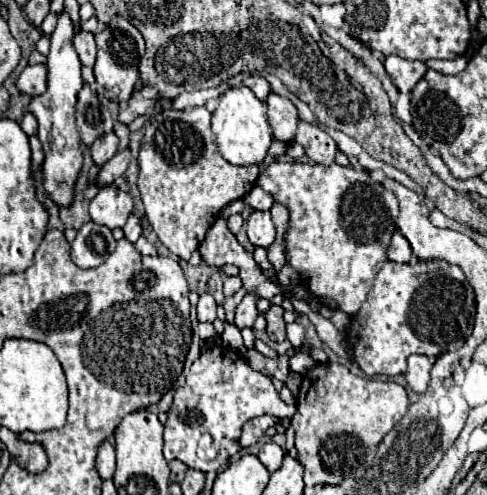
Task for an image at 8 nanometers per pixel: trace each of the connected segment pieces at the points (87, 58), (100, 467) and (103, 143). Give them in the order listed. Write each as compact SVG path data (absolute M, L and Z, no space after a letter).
M79 31L79 33L73 37L73 45L75 45L75 51L77 51L81 63L87 65L87 67L93 67L95 55L97 55L95 41L93 41L93 33Z
M105 441L99 447L99 455L97 455L97 473L101 479L111 479L115 473L115 449L111 447L109 441Z
M107 133L91 145L91 157L99 167L107 163L117 151L119 151L119 137L115 133Z

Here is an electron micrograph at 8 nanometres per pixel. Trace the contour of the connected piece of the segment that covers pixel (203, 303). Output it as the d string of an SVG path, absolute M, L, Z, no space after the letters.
M205 293L205 295L199 297L197 319L199 321L209 321L209 323L213 323L217 319L217 303L215 303L215 299L209 293Z

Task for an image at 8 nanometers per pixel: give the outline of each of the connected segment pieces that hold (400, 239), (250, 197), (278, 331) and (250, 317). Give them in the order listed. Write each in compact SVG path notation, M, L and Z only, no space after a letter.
M395 231L393 237L391 237L391 245L387 249L387 257L391 261L395 261L395 263L409 263L411 257L413 257L409 241L399 231Z
M257 185L251 189L251 193L247 193L247 197L243 197L243 201L245 201L249 207L253 207L253 209L261 209L261 211L269 211L271 205L273 205L273 197L271 197L271 193L263 191L263 189L257 187Z
M271 305L269 311L265 313L265 317L267 317L267 333L269 333L269 337L271 337L273 341L277 341L277 343L281 343L281 341L287 339L283 313L285 313L285 309L283 309L283 307L275 307L275 305Z
M247 293L245 297L243 297L243 301L239 303L239 307L237 307L237 311L235 311L235 325L239 327L239 329L243 329L243 327L253 327L253 323L255 323L255 319L257 319L257 315L259 315L259 311L257 311L257 295L255 293Z

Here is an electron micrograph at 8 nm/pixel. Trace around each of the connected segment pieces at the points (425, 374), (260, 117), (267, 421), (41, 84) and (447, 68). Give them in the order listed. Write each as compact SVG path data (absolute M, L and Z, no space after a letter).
M411 355L409 357L409 369L405 373L405 379L409 383L409 387L415 393L423 393L429 385L429 371L431 371L431 361L425 355Z
M247 87L229 89L219 97L219 107L213 113L211 127L213 127L213 133L217 135L219 153L231 165L263 163L263 159L267 157L267 149L273 141L273 133L267 121L267 105L259 101Z
M263 415L263 417L255 417L251 421L247 421L243 425L243 435L241 435L241 447L249 447L253 443L257 443L261 437L265 437L265 431L269 427L275 427L279 423L277 417L271 415Z
M27 65L17 77L17 89L29 97L41 95L47 89L47 67L45 65Z
M457 57L453 61L433 61L433 59L429 59L427 67L433 69L433 71L439 71L443 75L455 75L455 73L461 73L467 67L467 59L465 57Z

